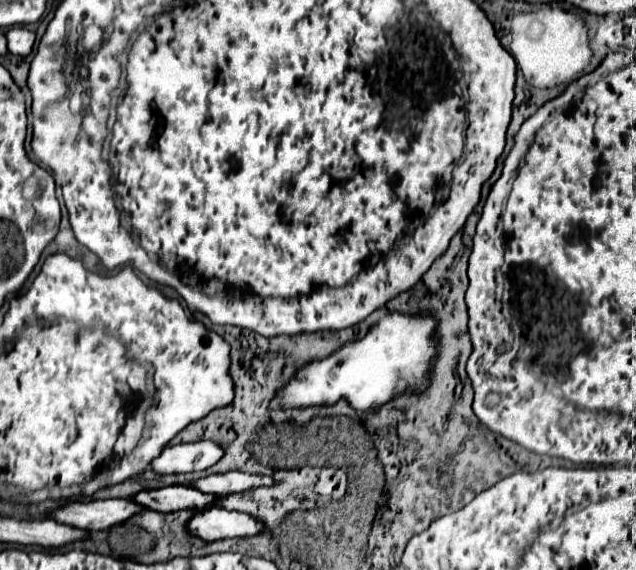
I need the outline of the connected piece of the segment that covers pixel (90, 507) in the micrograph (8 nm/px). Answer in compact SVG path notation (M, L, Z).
M92 500L92 502L72 502L52 512L52 516L62 524L96 532L120 524L144 510L146 508L142 504L136 504L134 500Z

